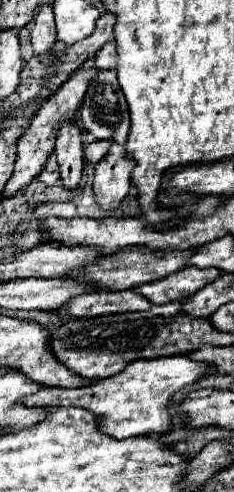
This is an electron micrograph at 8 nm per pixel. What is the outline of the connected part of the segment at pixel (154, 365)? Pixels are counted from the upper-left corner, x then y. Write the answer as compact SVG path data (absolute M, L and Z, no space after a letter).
M171 355L171 357L157 357L157 359L137 359L129 363L121 373L99 379L87 387L77 389L63 389L63 387L45 387L41 393L23 399L25 405L45 405L45 407L83 407L97 413L101 421L101 429L117 439L149 435L149 433L167 433L173 423L169 415L171 399L179 389L193 385L207 371L215 367L203 361L189 361L187 355Z

